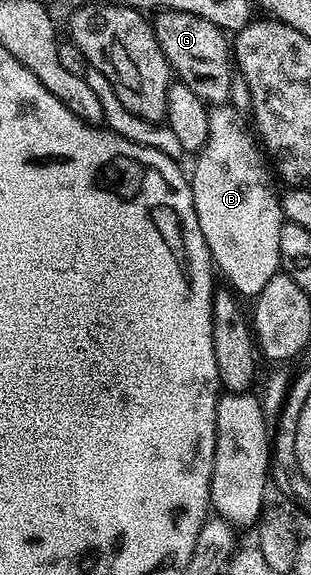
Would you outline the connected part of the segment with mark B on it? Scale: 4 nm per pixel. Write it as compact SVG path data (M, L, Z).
M232 104L209 106L207 144L196 155L197 167L194 168L193 174L191 170L191 185L199 228L203 232L203 240L207 240L209 253L213 255L214 267L219 271L220 277L222 274L230 282L228 285L238 295L256 296L281 269L279 228L283 221L283 215L278 191L273 191L273 182L269 179L270 167L267 165L266 155L247 118L247 123L245 123L245 118L246 115Z

